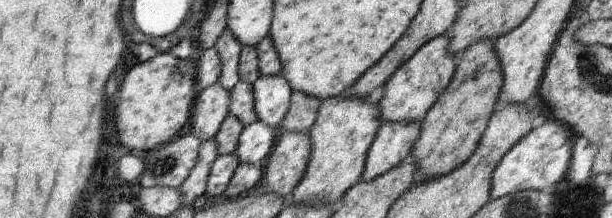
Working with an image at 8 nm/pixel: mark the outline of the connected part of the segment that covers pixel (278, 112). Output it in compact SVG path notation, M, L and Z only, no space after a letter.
M259 77L253 84L254 107L258 120L272 129L280 126L293 94L285 77Z

